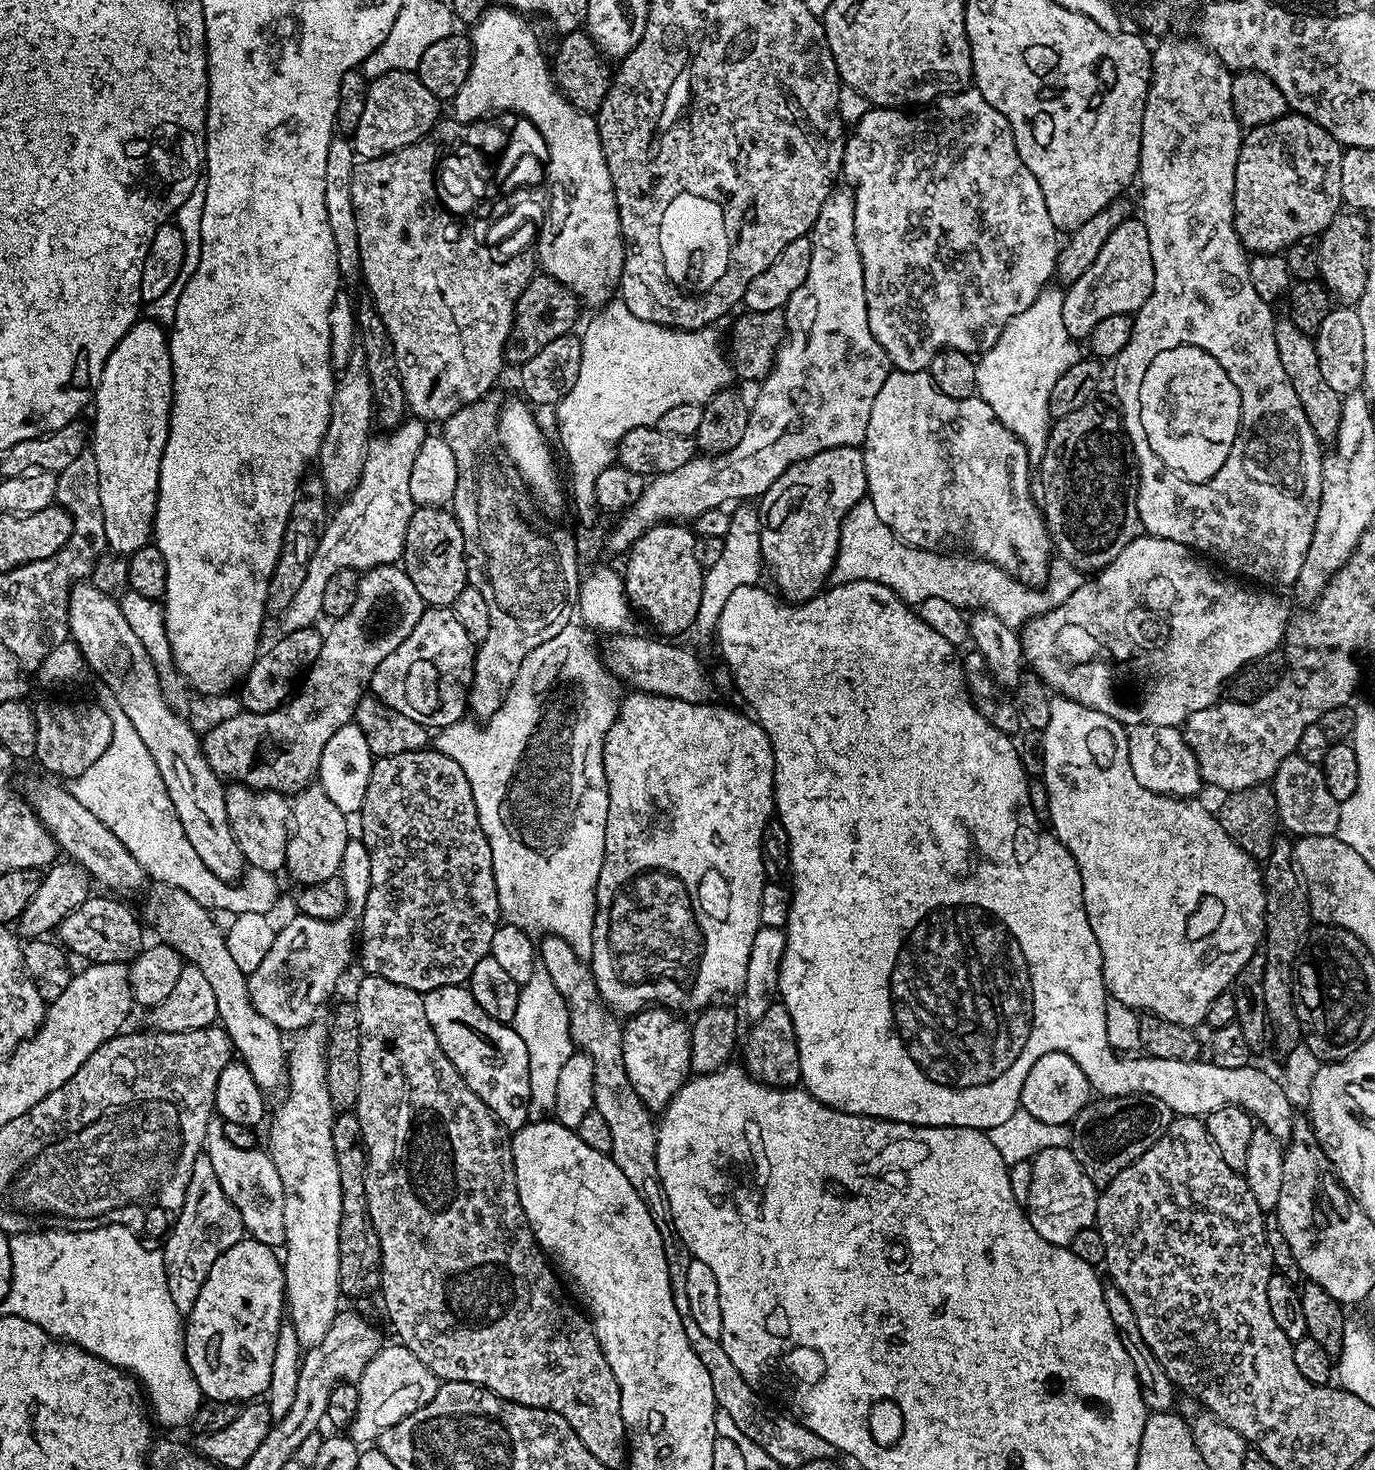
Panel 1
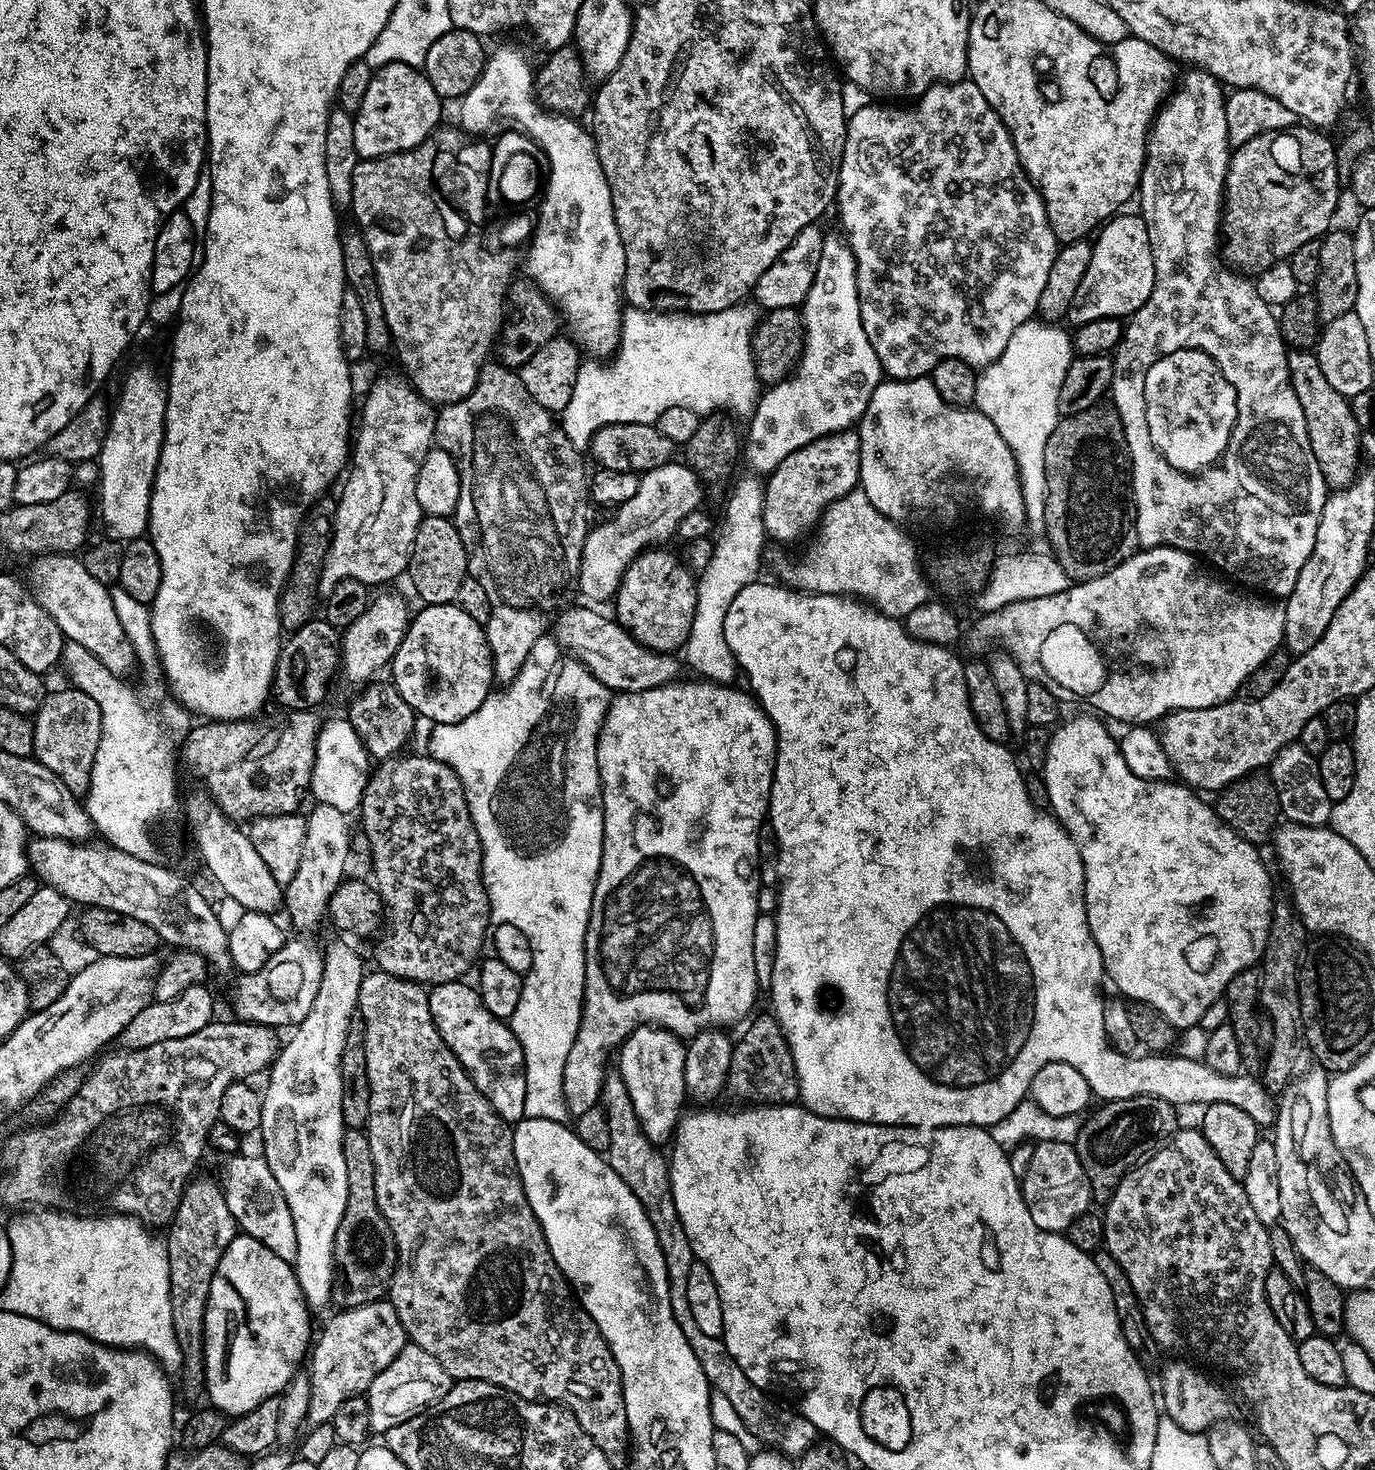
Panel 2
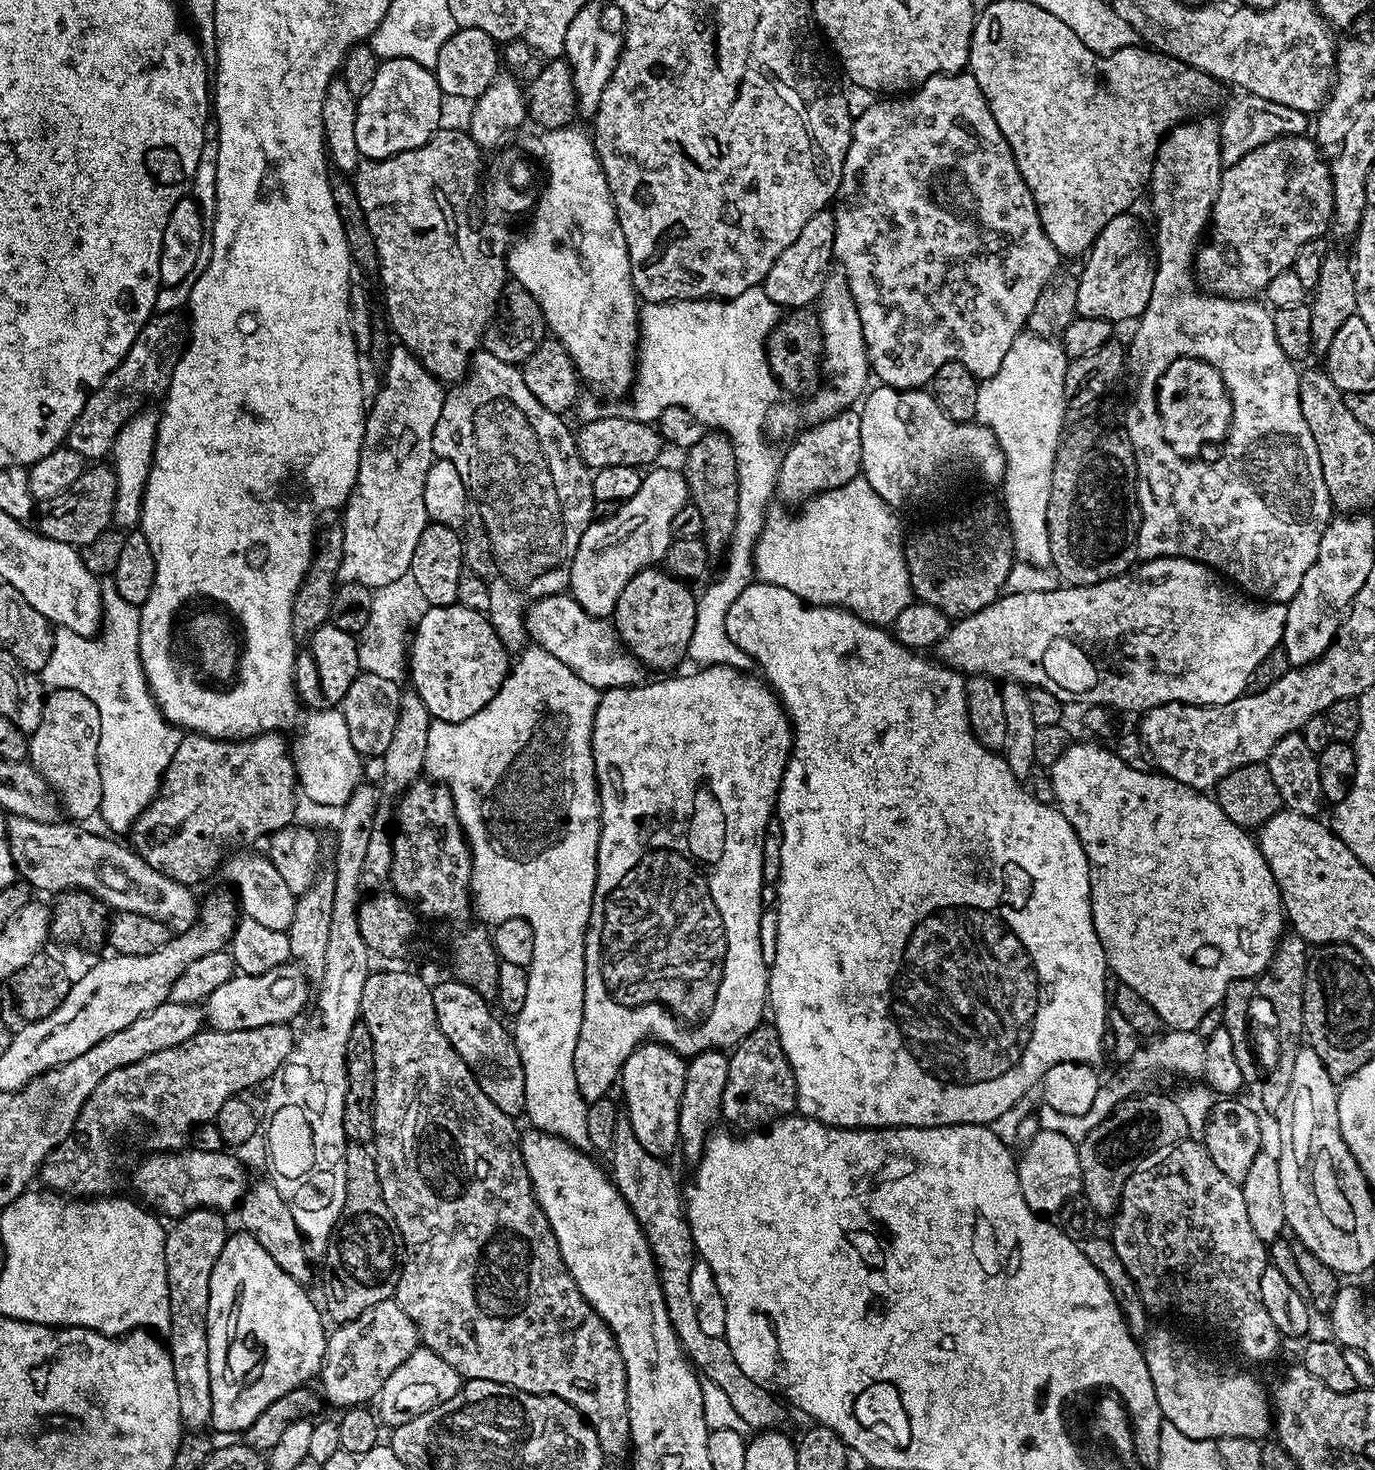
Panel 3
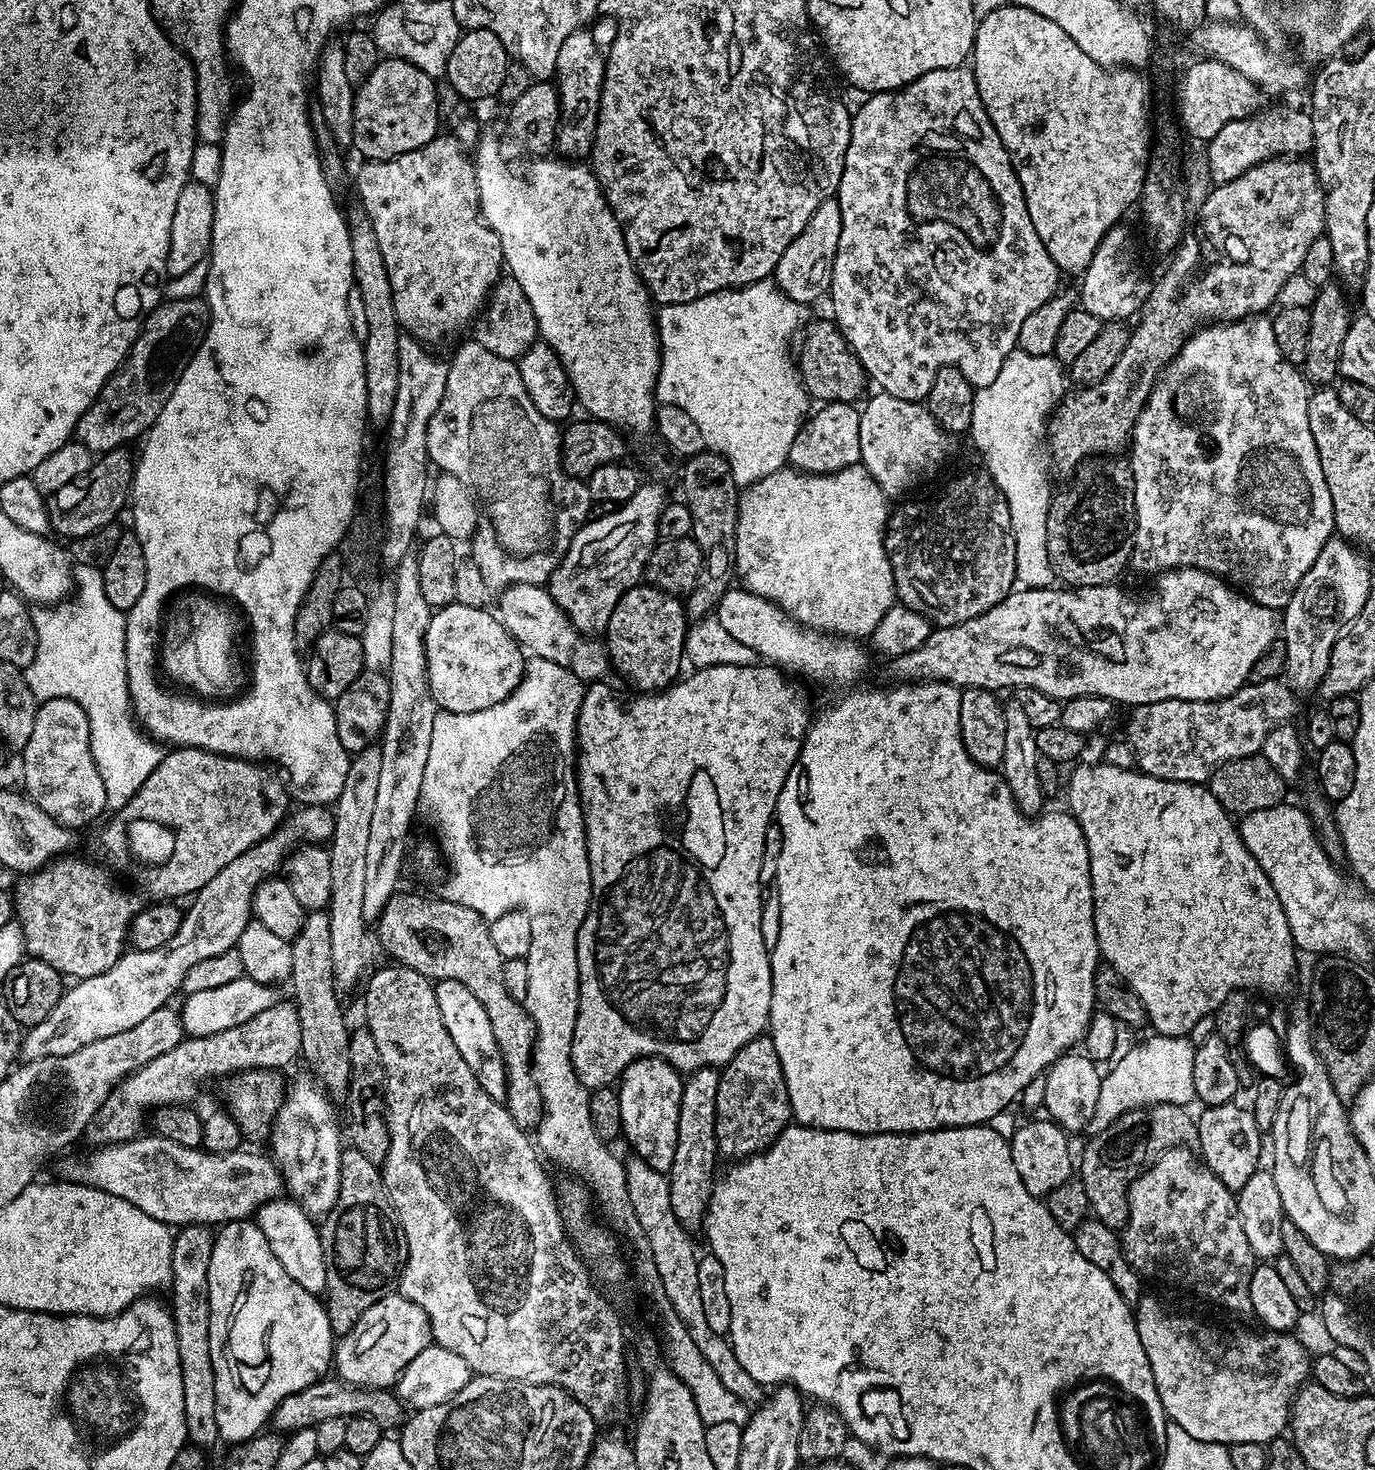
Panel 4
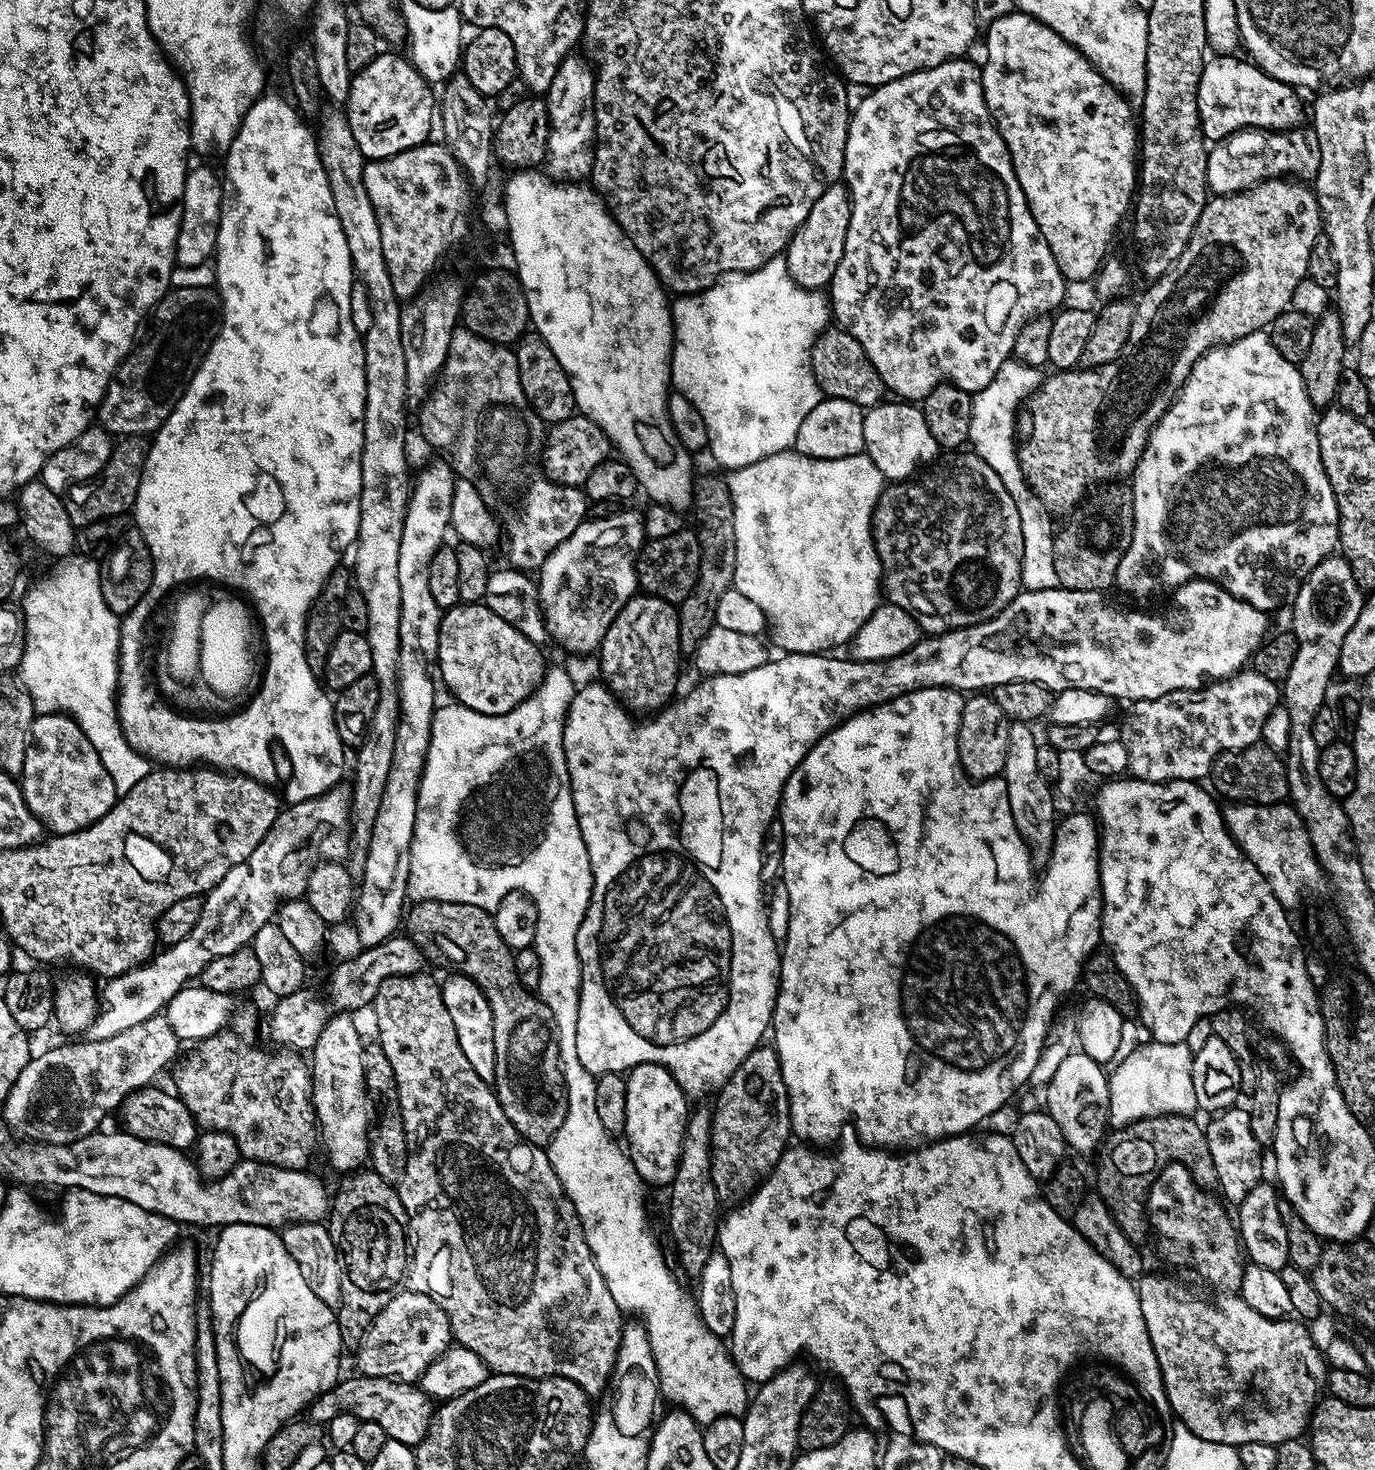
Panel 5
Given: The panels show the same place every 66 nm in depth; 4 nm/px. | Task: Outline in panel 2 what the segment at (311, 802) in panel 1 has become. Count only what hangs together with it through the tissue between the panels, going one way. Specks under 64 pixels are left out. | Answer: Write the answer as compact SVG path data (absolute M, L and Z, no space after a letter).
M316 804L312 813L306 816L306 838L302 842L302 858L292 881L282 892L282 904L292 915L292 924L308 934L311 928L325 919L328 903L346 879L344 871L348 868L348 820L343 812L334 810L334 806Z

